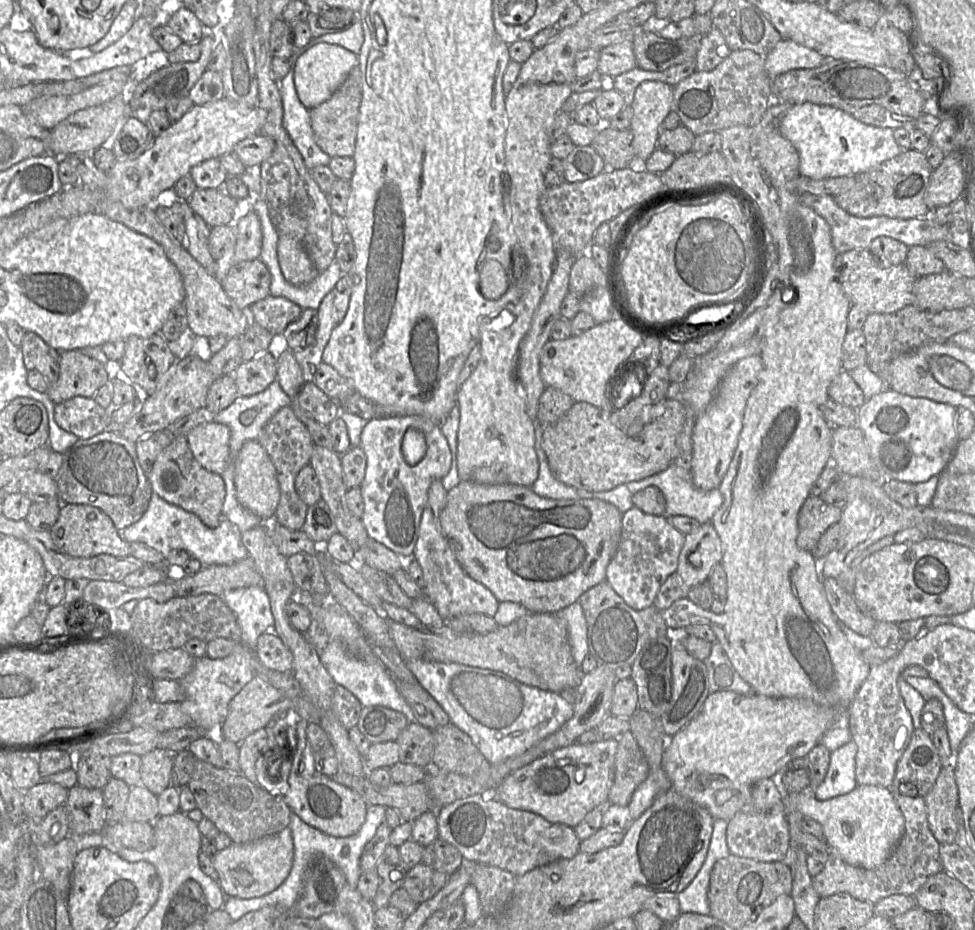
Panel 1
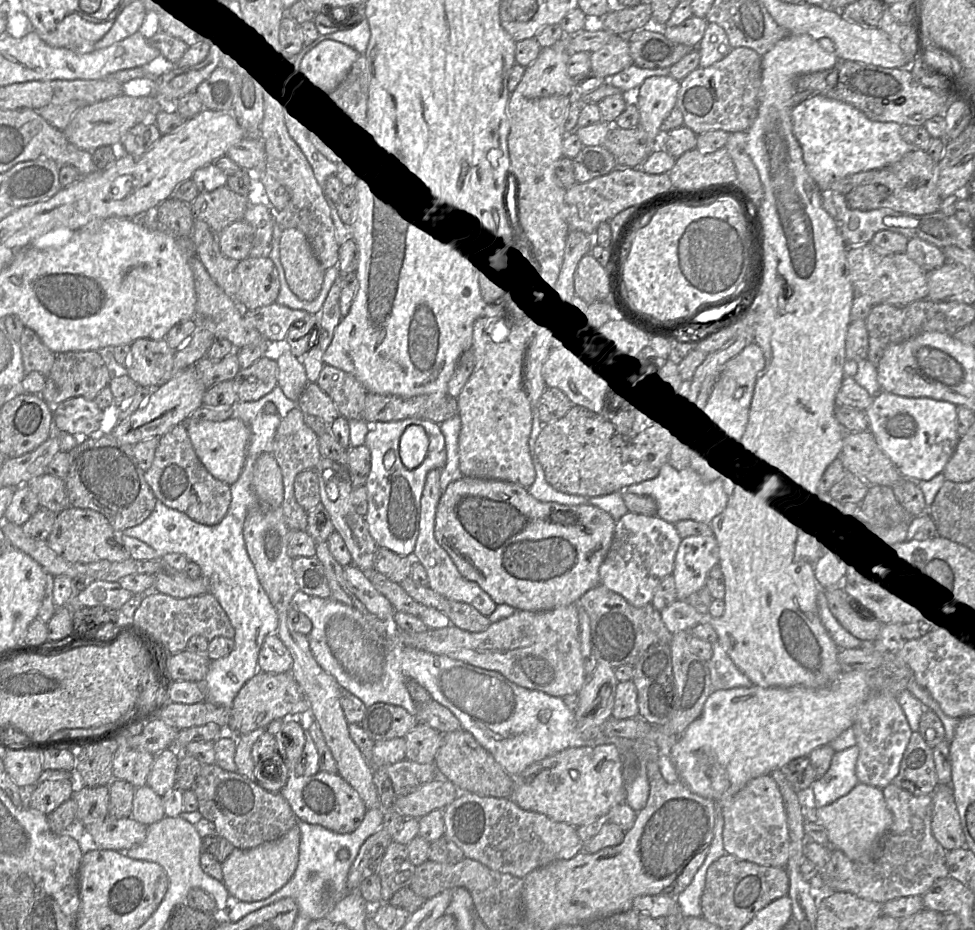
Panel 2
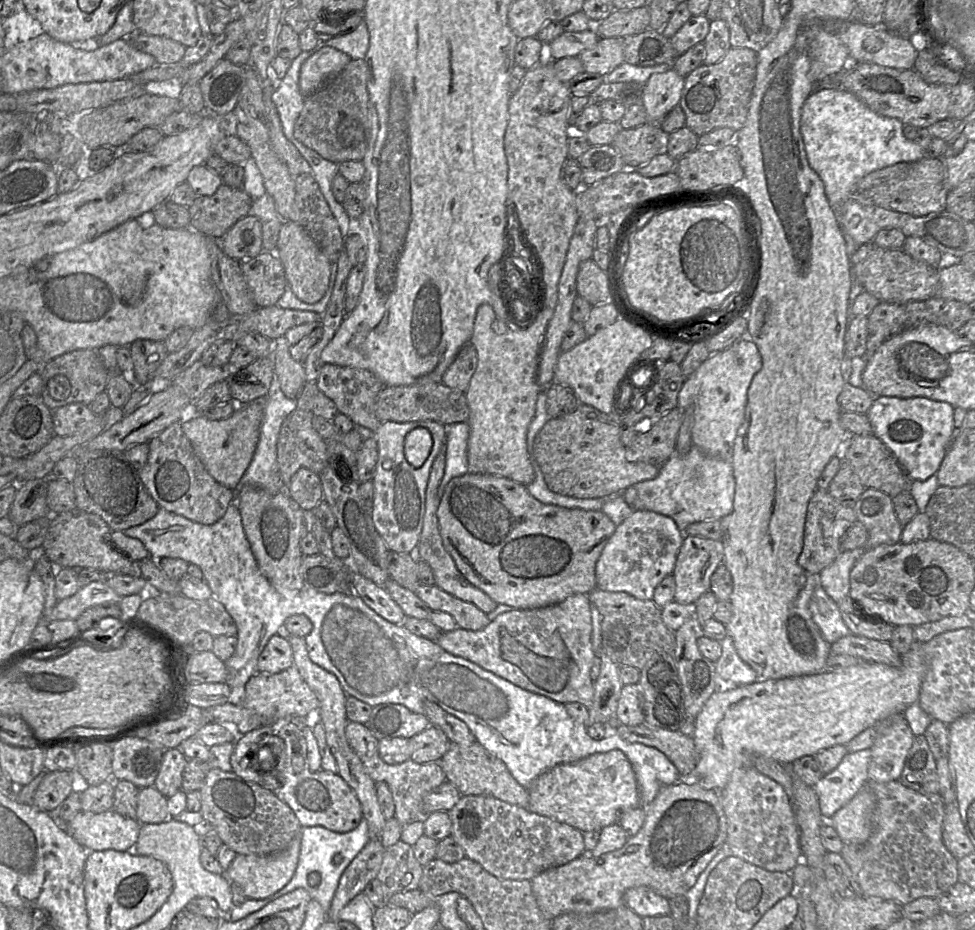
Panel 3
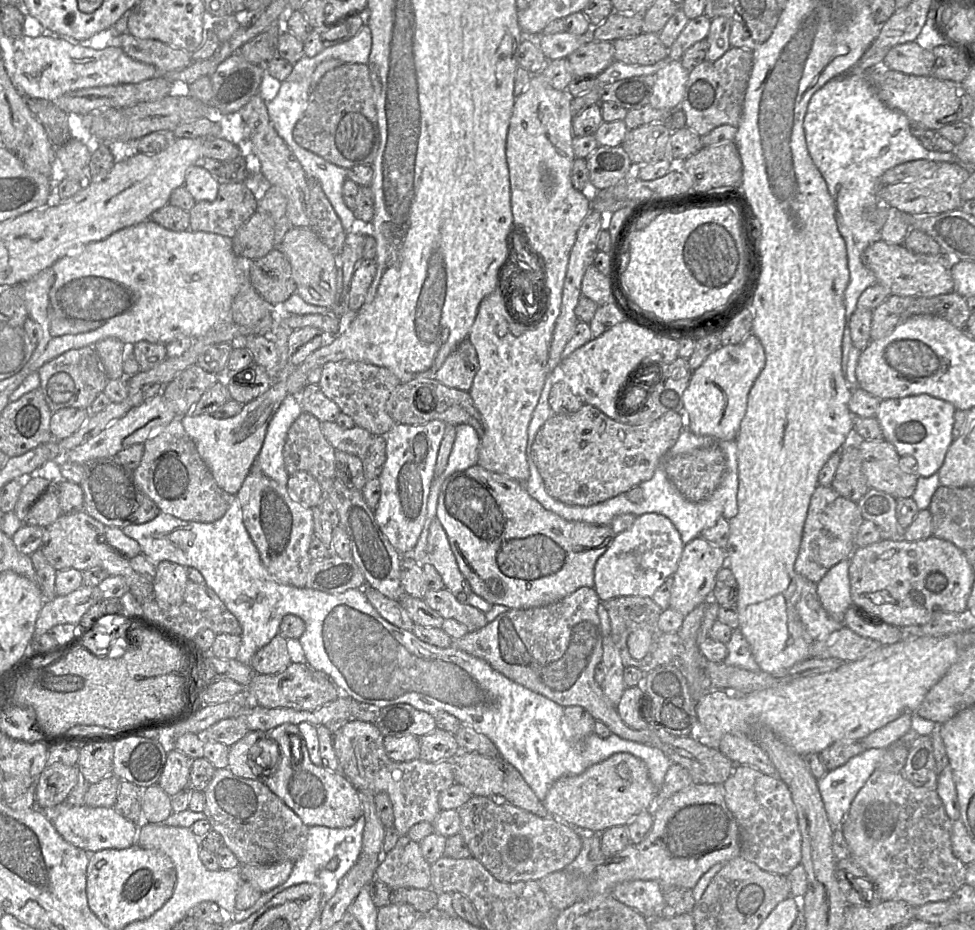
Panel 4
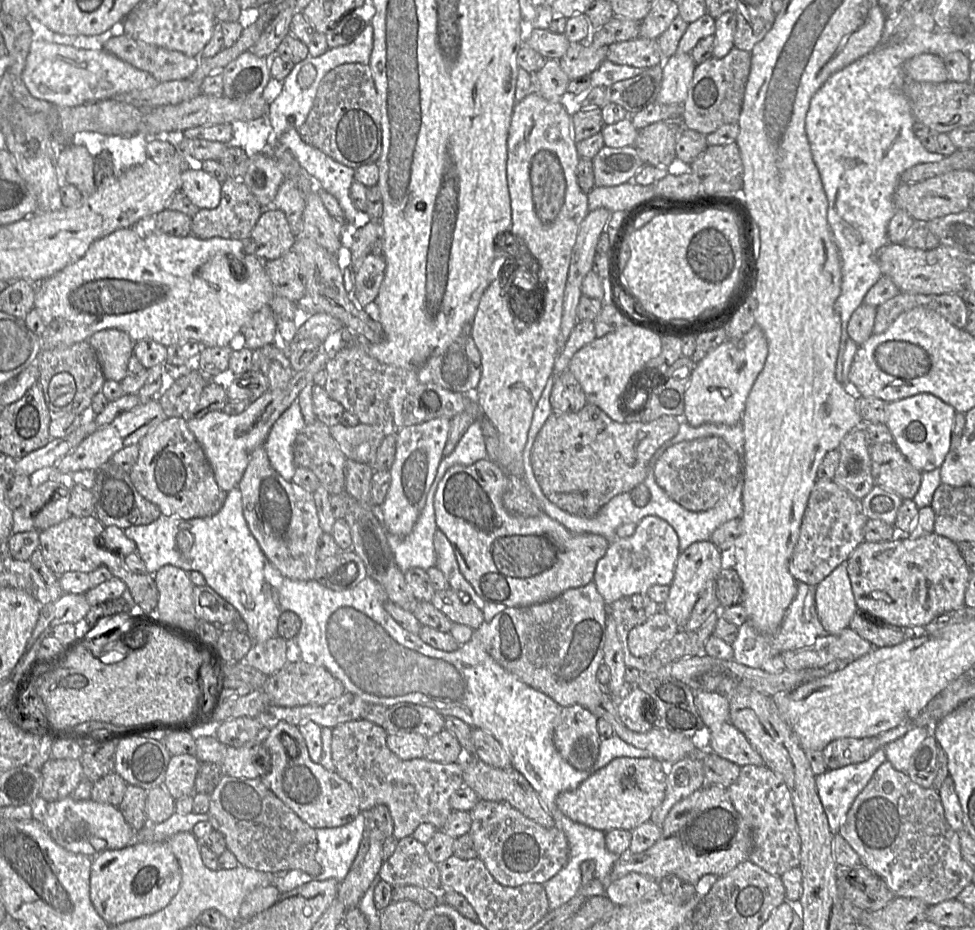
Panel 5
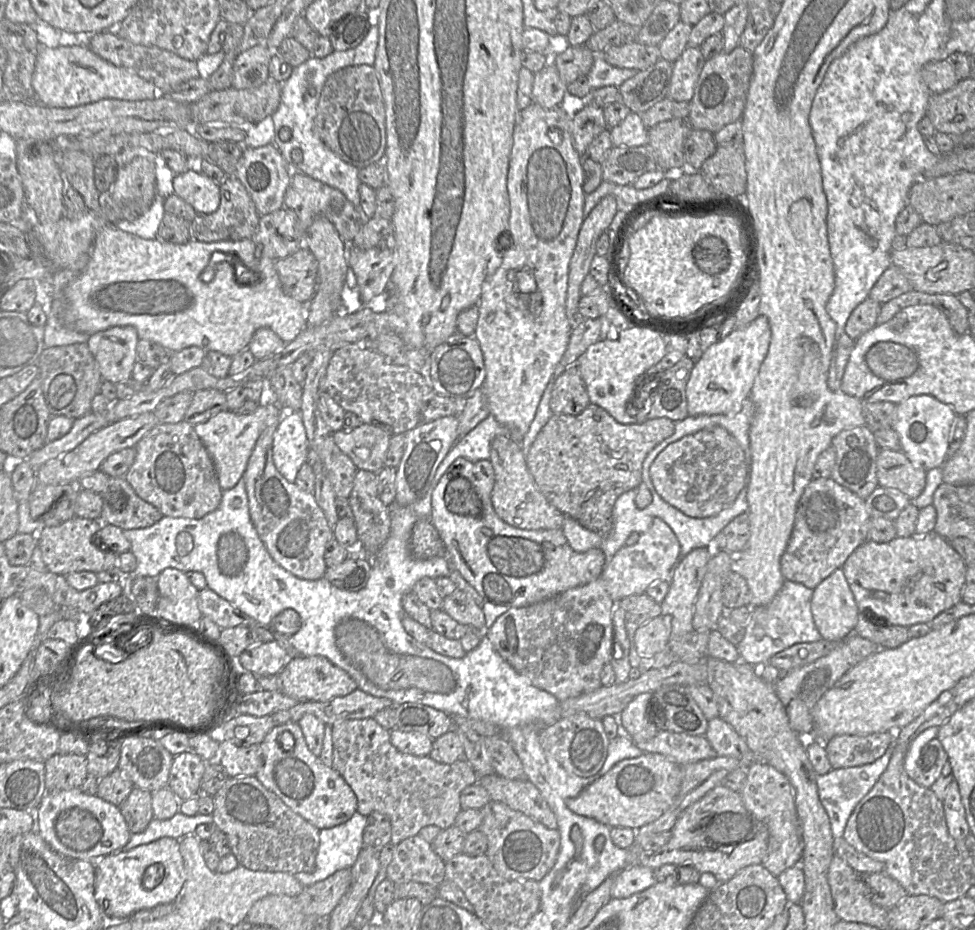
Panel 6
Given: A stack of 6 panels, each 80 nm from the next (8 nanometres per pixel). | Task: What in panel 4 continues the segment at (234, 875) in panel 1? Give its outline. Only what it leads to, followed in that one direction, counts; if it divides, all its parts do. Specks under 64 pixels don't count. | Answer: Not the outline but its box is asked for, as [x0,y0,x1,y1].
[238,861,293,893]

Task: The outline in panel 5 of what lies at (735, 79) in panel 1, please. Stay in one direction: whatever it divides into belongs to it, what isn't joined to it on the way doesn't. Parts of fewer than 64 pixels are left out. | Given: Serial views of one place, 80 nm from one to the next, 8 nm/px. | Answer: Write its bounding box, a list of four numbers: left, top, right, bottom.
[683,47,751,135]

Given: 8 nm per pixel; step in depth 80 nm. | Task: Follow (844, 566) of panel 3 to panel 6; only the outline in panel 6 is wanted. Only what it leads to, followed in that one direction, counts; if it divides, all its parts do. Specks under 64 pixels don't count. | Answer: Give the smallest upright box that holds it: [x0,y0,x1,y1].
[811,567,859,642]

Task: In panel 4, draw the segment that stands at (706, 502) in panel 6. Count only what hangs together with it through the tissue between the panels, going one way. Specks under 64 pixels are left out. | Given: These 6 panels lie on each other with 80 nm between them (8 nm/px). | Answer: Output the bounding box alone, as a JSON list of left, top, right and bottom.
[665,448,725,502]

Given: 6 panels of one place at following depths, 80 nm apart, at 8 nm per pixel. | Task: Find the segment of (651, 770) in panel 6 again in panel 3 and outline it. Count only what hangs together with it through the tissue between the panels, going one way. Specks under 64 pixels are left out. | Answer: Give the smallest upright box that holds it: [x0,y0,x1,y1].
[527,750,640,832]

